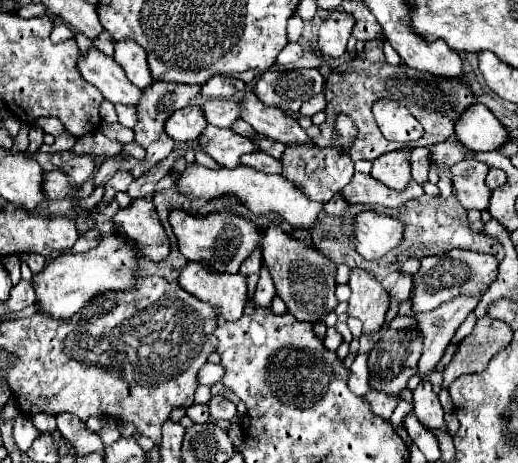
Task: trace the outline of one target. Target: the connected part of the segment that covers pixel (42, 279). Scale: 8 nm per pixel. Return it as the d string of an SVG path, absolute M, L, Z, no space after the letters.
M100 235L96 249L80 255L60 255L56 259L50 259L44 269L32 277L36 293L34 305L40 313L50 315L52 319L70 319L86 301L98 293L110 289L132 289L136 285L136 257L136 247L122 235Z

